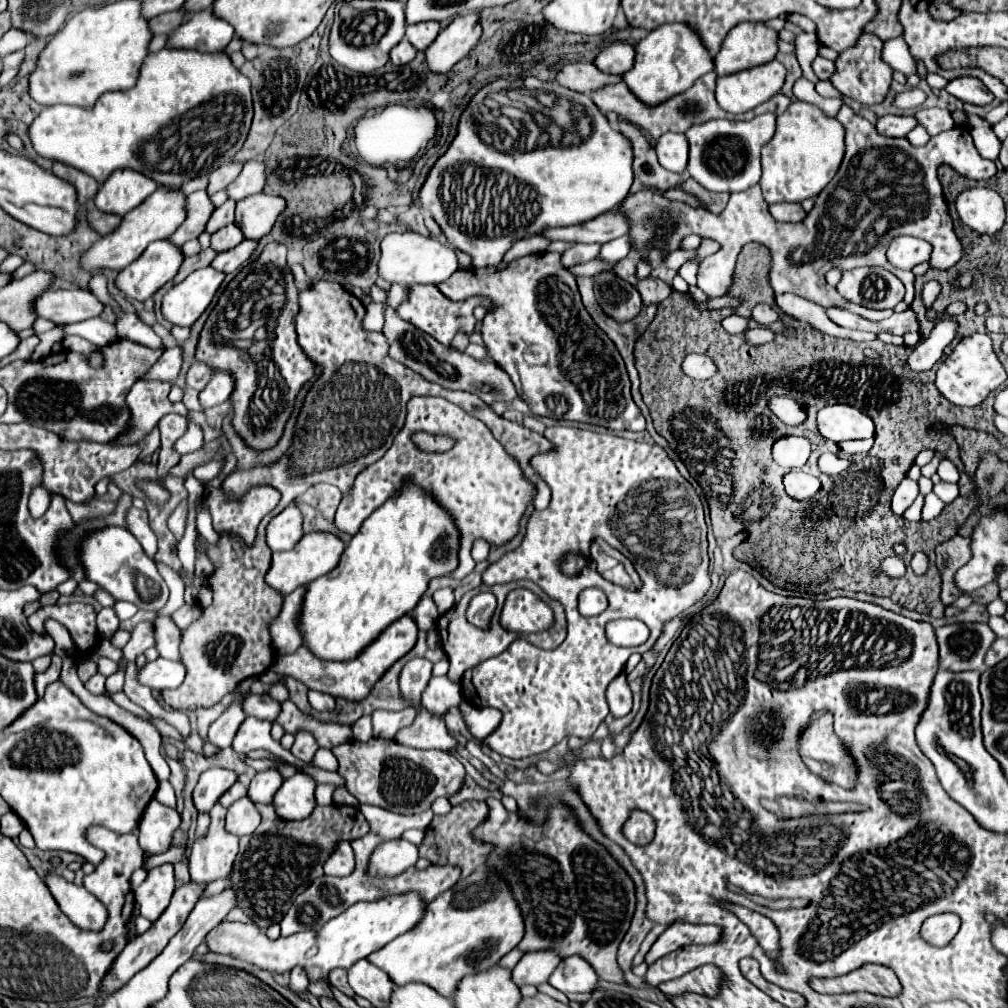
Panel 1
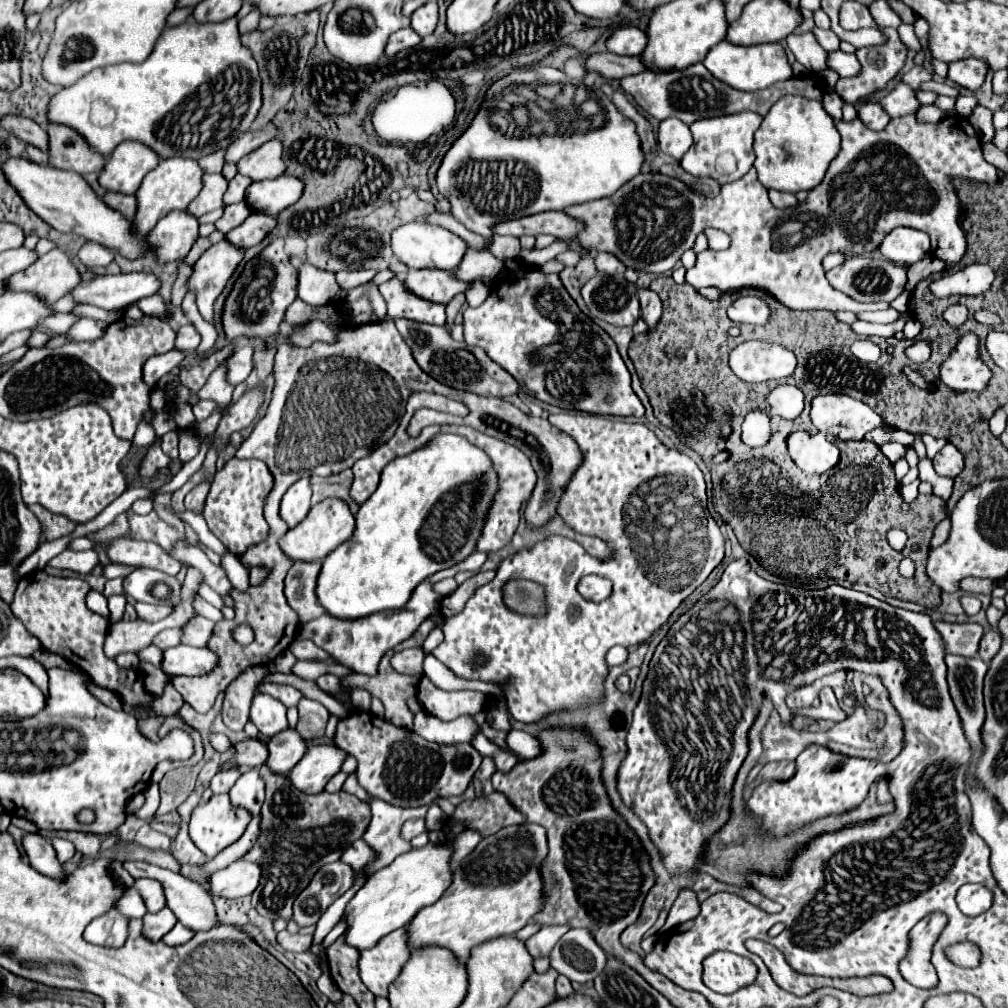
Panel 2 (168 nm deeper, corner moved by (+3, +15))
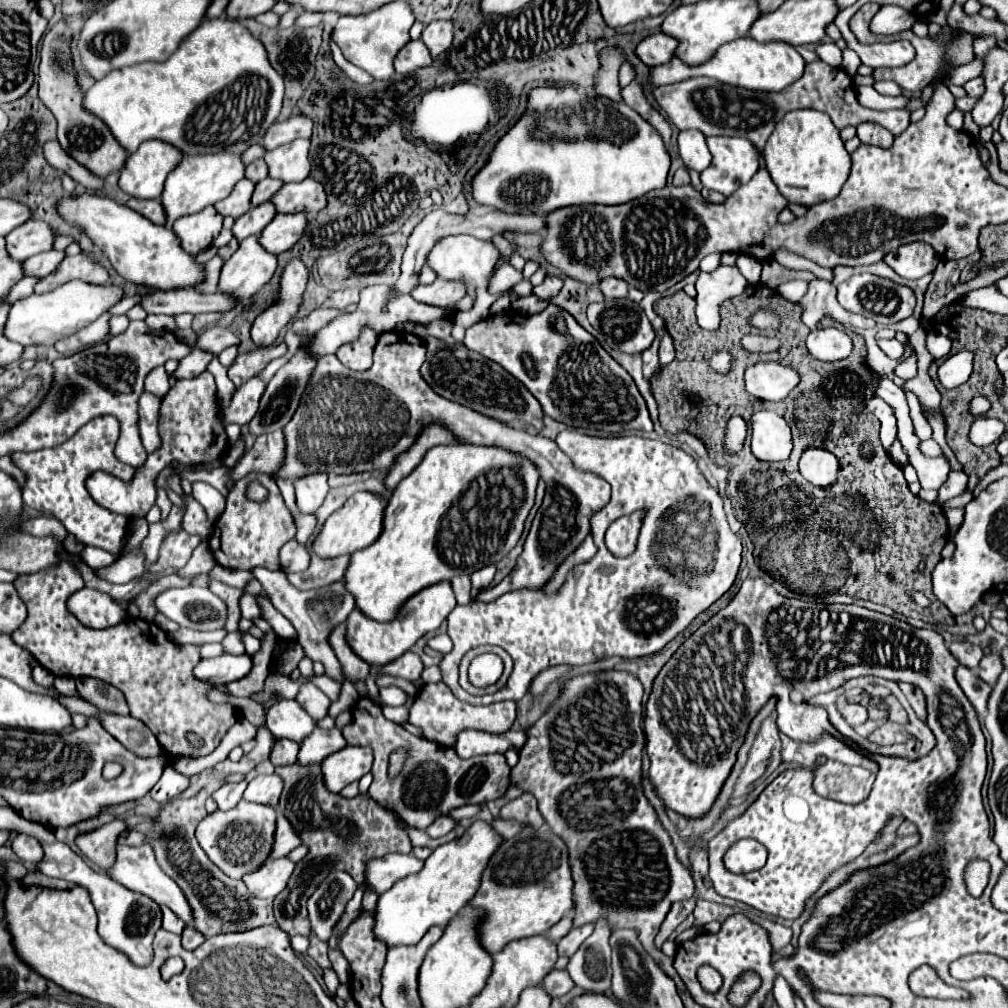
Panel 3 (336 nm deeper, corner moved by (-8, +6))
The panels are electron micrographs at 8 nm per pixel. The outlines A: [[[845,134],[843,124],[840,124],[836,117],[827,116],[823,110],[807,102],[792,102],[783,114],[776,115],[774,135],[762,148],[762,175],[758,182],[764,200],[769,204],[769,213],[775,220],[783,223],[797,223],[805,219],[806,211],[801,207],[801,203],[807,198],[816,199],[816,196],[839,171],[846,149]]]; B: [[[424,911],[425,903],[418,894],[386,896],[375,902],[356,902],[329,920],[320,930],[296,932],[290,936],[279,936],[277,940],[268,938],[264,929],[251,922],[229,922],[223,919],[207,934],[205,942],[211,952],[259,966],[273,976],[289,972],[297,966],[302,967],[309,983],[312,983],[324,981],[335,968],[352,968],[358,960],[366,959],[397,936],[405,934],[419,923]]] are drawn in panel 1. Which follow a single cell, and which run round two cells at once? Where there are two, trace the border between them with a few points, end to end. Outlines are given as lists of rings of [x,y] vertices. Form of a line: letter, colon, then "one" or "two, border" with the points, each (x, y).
A: two, border (800, 203), (776, 202), (769, 205)
B: one

